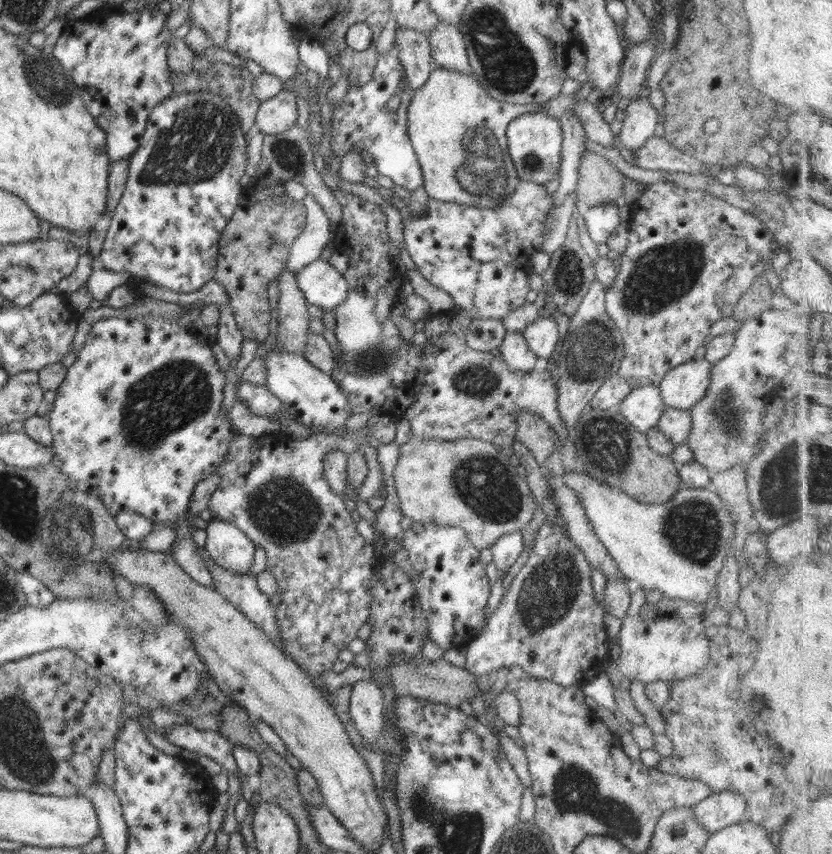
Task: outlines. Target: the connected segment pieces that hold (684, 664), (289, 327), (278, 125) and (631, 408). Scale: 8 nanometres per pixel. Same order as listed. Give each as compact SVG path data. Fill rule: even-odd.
M643 587L631 588L631 603L627 610L627 615L622 618L623 623L619 630L619 646L620 655L616 659L611 659L606 666L605 674L613 672L620 674L624 680L640 680L643 683L651 683L654 681L675 681L684 678L686 675L691 675L696 671L701 671L707 666L710 660L709 655L709 641L706 638L704 629L706 628L706 618L694 615L691 618L682 618L669 616L668 618L646 619L641 614L641 609L644 608L648 602L646 601L647 590Z
M284 269L277 280L280 300L277 306L279 318L274 349L303 356L311 320L307 301L298 288L294 274Z
M280 91L260 103L256 113L256 129L265 135L278 134L296 124L298 109L294 91Z
M649 385L632 389L623 398L618 409L638 432L645 433L657 426L665 407L659 387Z

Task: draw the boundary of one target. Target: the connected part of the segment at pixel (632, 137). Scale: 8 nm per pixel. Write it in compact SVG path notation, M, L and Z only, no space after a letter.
M638 95L625 110L622 129L618 135L621 148L638 151L655 134L656 125L661 121L660 114L650 104L649 99Z

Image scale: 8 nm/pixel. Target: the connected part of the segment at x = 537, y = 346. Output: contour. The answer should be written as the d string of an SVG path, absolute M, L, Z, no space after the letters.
M544 312L538 319L531 322L522 332L530 350L537 358L547 358L550 360L558 340L560 332L558 325L550 314Z

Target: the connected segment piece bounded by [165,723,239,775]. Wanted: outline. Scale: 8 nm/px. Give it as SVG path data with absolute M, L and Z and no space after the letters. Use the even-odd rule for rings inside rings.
M178 724L174 728L166 727L166 739L169 743L176 745L199 758L206 756L219 762L224 767L224 772L238 774L234 756L232 755L234 745L224 739L219 732L212 730L199 730L189 724Z

